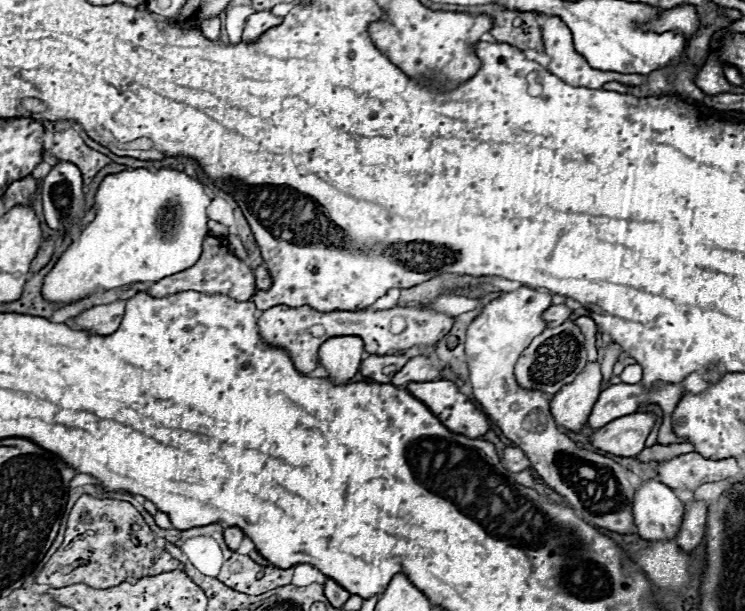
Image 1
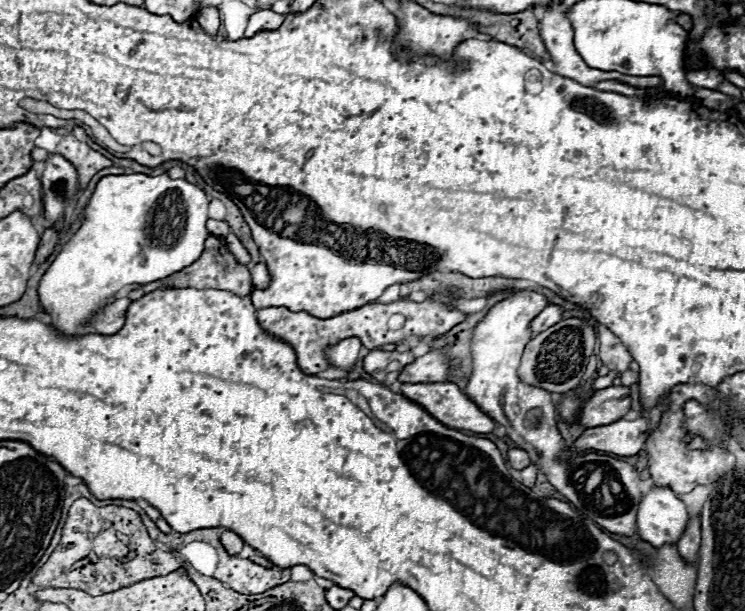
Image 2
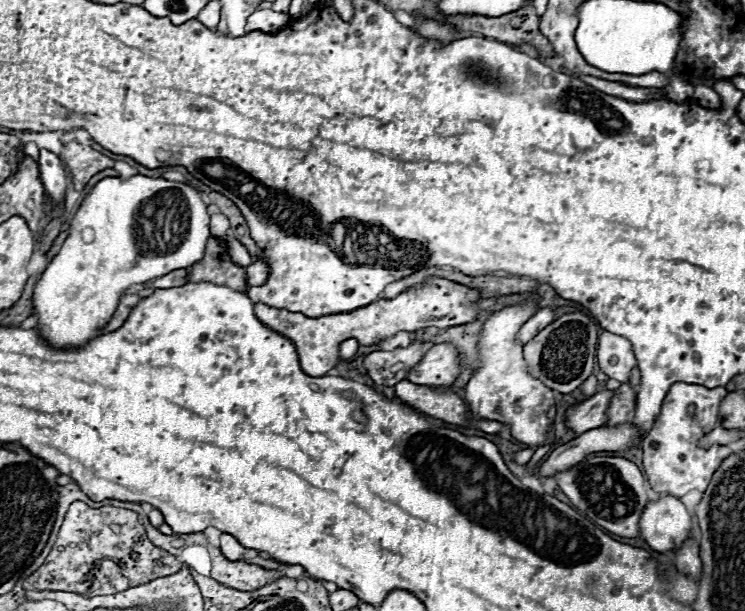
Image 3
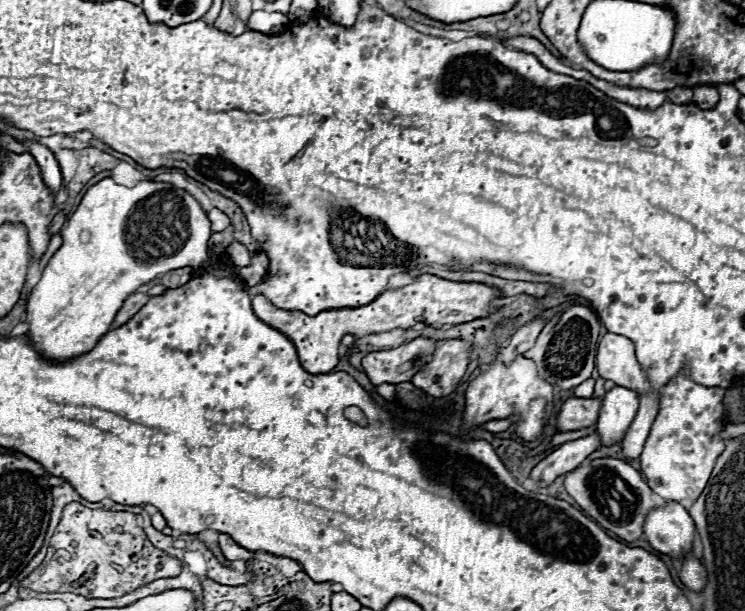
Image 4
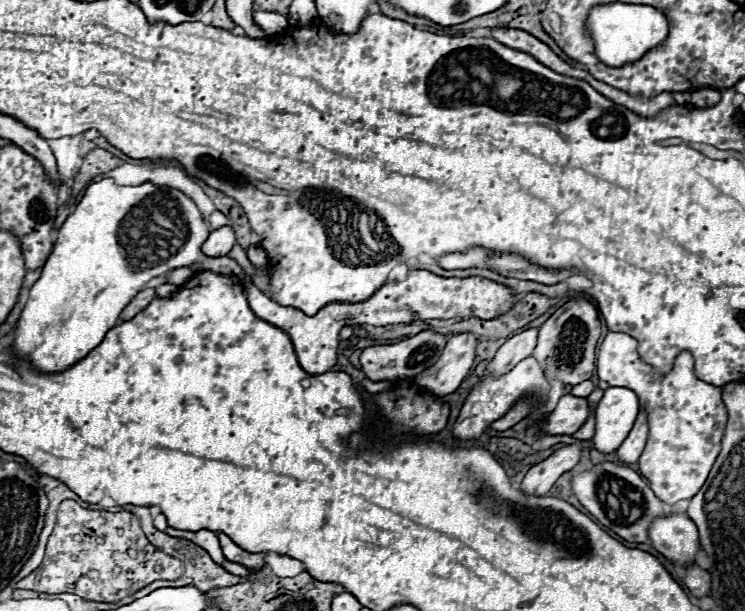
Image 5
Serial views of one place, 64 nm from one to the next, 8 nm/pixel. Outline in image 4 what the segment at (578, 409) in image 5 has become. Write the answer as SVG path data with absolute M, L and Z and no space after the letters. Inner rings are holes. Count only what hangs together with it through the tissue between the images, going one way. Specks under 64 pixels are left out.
M568 398L562 404L556 420L558 432L572 432L596 426L602 408L602 398Z

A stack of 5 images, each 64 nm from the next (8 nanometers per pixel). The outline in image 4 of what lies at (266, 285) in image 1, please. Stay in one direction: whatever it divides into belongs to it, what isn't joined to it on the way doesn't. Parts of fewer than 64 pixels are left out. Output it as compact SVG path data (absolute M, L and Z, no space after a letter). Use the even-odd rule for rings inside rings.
M256 252L256 254L252 254L252 262L250 262L250 266L246 266L246 268L240 270L242 284L248 286L248 288L260 284L260 282L266 278L266 274L268 274L268 258L266 258L264 252Z

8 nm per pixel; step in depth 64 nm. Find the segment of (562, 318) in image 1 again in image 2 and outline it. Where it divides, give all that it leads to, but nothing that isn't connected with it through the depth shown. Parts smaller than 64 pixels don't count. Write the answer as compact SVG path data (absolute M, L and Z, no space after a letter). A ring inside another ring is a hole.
M550 304L548 308L544 308L530 324L532 328L532 334L540 334L542 330L550 328L552 324L558 324L562 320L562 314L564 314L564 308L562 306L556 306L556 304Z

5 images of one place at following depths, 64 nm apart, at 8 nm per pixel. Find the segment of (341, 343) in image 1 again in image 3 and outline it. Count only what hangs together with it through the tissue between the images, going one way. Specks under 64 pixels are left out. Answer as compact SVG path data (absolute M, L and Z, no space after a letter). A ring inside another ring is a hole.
M354 338L344 340L344 342L340 344L340 354L338 354L338 358L340 358L340 360L352 360L354 354L356 354L356 350L358 350L358 344L356 344L356 342L358 342L358 340L354 340Z

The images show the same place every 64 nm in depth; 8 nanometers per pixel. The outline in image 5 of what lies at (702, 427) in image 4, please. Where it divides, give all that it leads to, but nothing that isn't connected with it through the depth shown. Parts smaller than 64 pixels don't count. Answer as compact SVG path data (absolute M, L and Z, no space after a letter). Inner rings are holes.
M608 332L600 344L596 356L596 368L600 380L612 384L624 384L632 388L640 404L648 410L648 442L638 460L640 474L648 478L654 494L666 504L690 500L704 486L716 456L720 454L720 442L726 428L726 408L722 404L722 388L706 384L694 376L694 360L690 352L682 352L672 372L658 376L652 366L640 360L636 352L638 342L624 332Z

